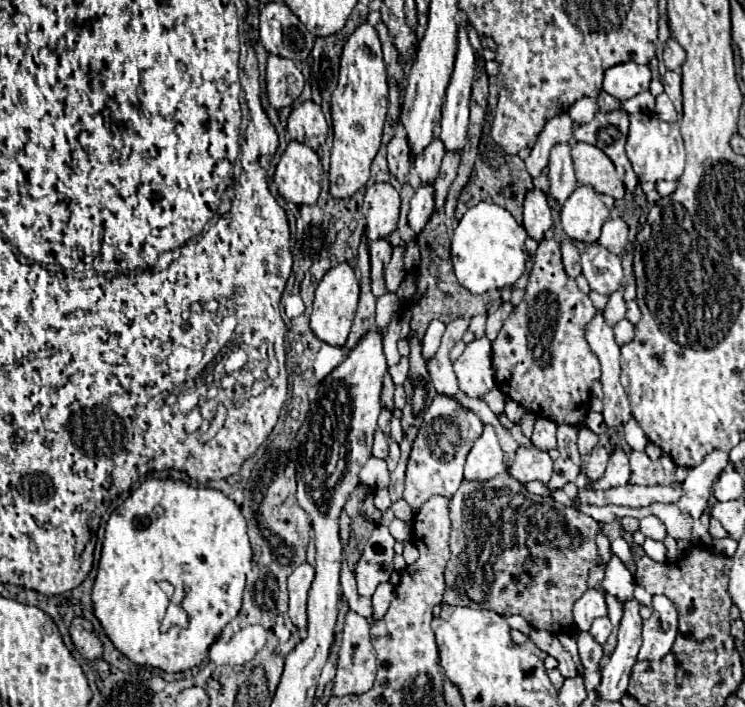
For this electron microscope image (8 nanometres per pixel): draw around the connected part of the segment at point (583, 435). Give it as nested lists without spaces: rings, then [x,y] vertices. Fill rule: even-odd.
[[[578,425],[578,451],[582,455],[588,455],[598,445],[598,435],[590,431],[586,425]]]

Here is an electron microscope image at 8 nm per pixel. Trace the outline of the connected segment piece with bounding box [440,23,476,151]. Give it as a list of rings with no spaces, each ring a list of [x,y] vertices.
[[[466,23],[458,27],[458,53],[456,65],[446,89],[446,101],[442,105],[442,127],[440,139],[444,141],[448,151],[458,151],[466,145],[468,131],[468,103],[470,103],[470,87],[474,81],[474,49],[468,41]]]

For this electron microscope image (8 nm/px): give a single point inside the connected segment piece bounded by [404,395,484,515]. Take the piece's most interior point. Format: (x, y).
(435, 467)

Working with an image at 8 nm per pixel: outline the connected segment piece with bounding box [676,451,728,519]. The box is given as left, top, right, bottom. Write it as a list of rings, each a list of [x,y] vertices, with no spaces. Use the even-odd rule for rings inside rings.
[[[712,451],[700,465],[688,471],[688,477],[682,483],[682,497],[676,503],[682,513],[686,513],[692,519],[698,519],[706,511],[708,499],[712,497],[714,479],[722,473],[726,465],[728,453]]]

